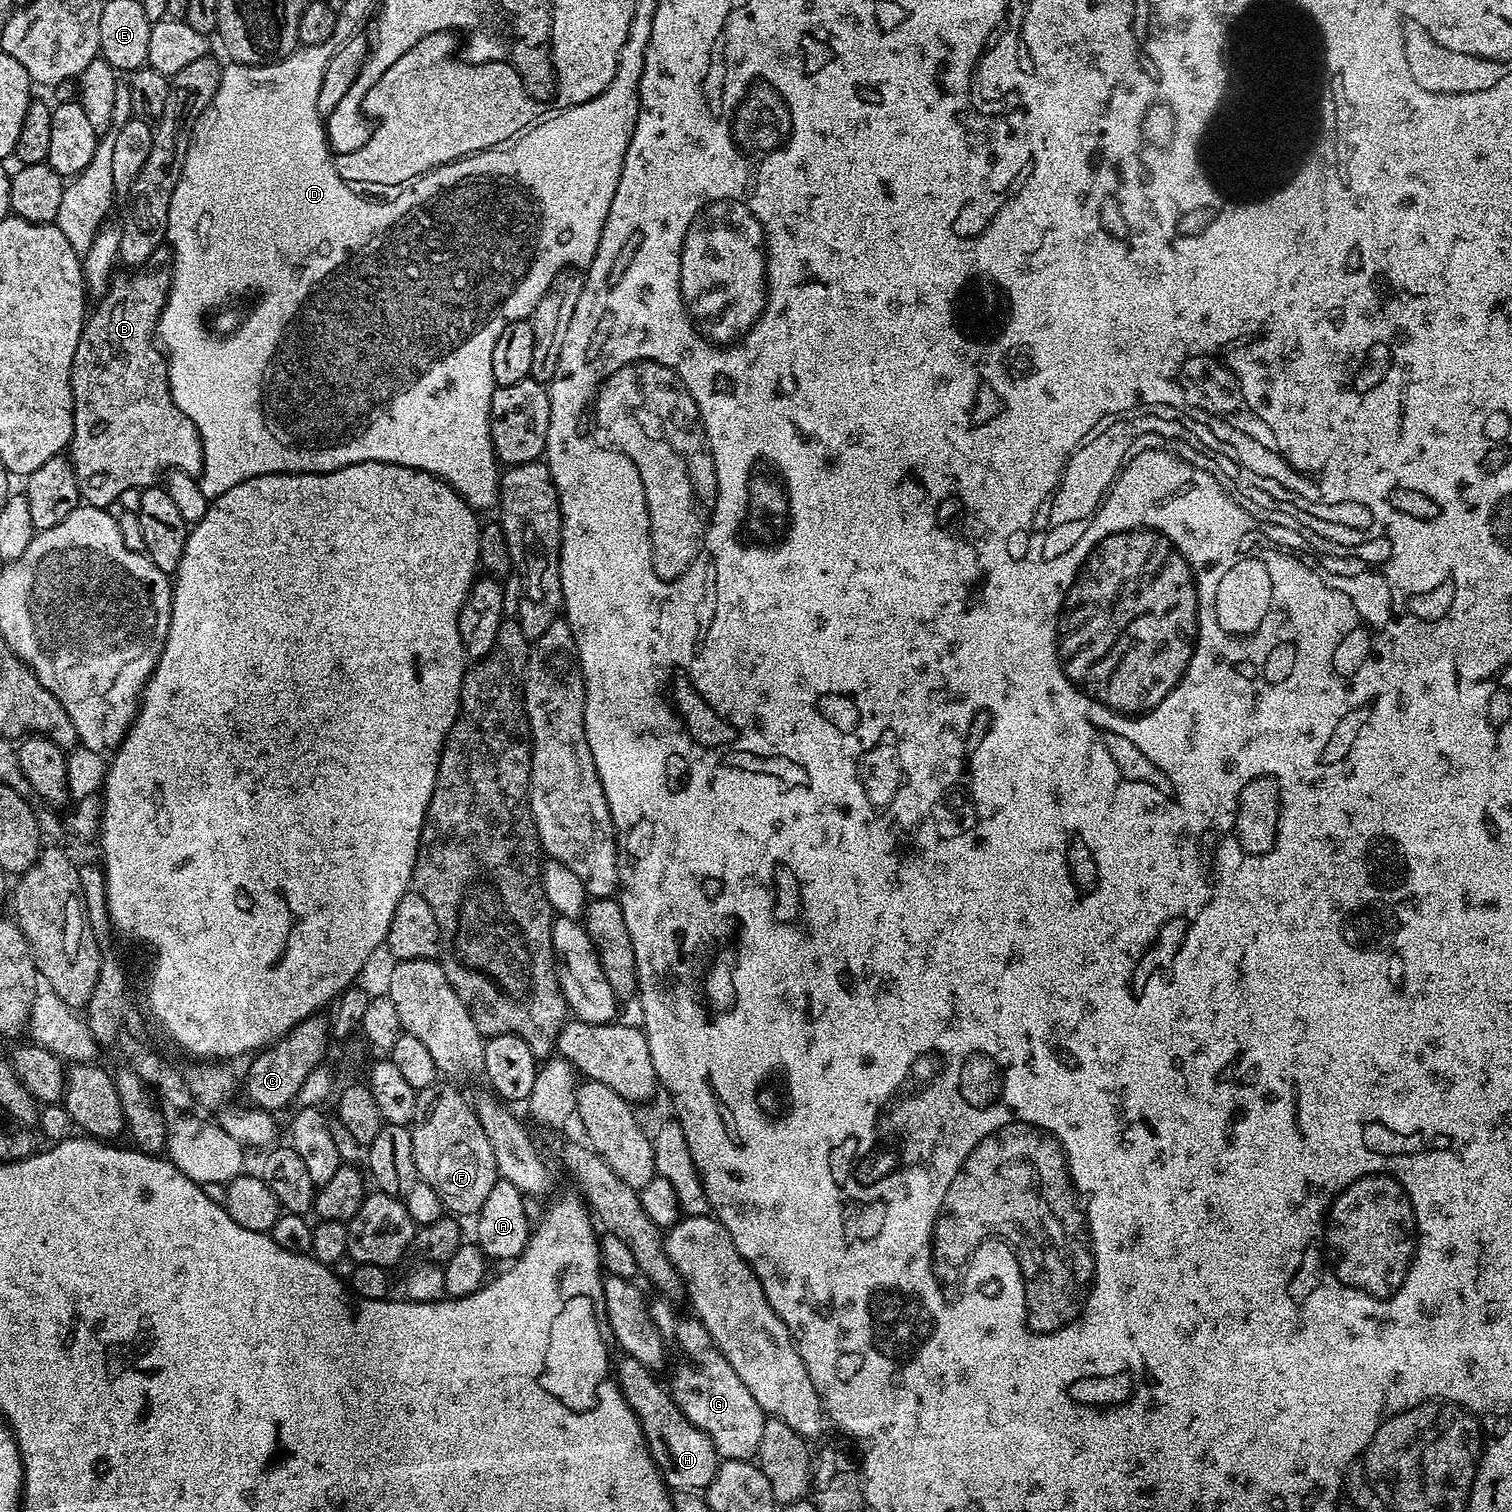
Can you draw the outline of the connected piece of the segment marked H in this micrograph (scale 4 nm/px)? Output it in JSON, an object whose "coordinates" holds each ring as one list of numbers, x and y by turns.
{"coordinates":[[624,1356,621,1364,617,1363,614,1368,616,1382,619,1384,630,1410,640,1423,640,1429,644,1440,648,1443,648,1449,652,1460,659,1470,669,1489,678,1492,694,1492,707,1490,714,1478,718,1467,716,1448,710,1442,710,1438,676,1404,671,1391,664,1388,655,1380,653,1369,642,1366,633,1356]]}

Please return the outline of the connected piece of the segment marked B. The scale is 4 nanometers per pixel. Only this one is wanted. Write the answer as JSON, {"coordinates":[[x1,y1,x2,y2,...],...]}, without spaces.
{"coordinates":[[140,270,135,273,136,277,132,276,120,276,117,275,115,279,111,281,109,290,105,296,99,297,96,309,91,309,90,315,84,321,84,329,82,334,78,338,78,350,74,350,74,362,72,363,72,413,74,414,74,426,72,427,72,443,70,445,70,459,72,462,72,469,74,474,78,478,78,490,80,491,80,499,89,508,107,508,111,509,113,505,117,503,119,496,125,493,126,490,134,490,139,488,141,490,153,487,167,473,173,468,182,470,186,474,191,476,199,477,200,472,204,469,204,451,202,450,202,442,200,441,200,435,198,430,194,426,194,422,190,422,190,418,186,418,186,414,182,414,182,410,178,410,178,406,174,402,174,398,170,394,170,386,168,385,168,361,166,359,165,353,162,351,161,345,158,343,158,325,160,322,160,312,164,308,164,303,168,297,168,285,170,283,170,276,167,271,164,272,144,272,148,270]]}

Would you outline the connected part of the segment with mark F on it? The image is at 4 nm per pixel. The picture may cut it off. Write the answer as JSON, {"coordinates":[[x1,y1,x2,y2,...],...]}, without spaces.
{"coordinates":[[437,1082,431,1084,430,1087,421,1088,417,1091,414,1118,412,1119,409,1132,411,1134,411,1146,414,1148,414,1164,416,1168,417,1177,425,1180,428,1185,433,1186,439,1198,442,1199,445,1209,454,1216,465,1218,473,1217,480,1212,483,1202,486,1202,487,1195,493,1190,494,1182,499,1179,499,1172,497,1170,497,1163,494,1160,494,1150,491,1149,490,1140,486,1136,486,1132,482,1130,481,1123,478,1122,475,1107,466,1100,465,1096,457,1089,457,1085,450,1082]]}

